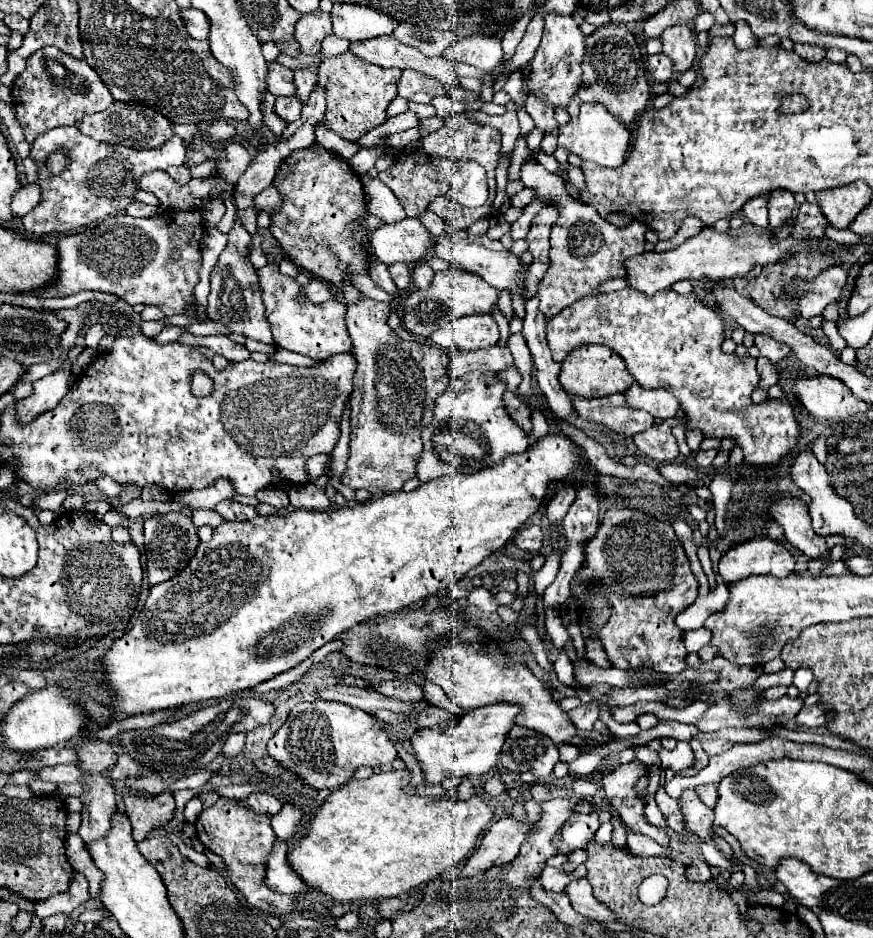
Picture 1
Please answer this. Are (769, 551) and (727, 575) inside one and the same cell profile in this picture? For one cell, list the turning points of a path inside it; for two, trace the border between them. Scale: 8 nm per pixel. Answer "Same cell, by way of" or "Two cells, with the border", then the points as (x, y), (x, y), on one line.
Same cell, by way of (745, 557), (733, 568)

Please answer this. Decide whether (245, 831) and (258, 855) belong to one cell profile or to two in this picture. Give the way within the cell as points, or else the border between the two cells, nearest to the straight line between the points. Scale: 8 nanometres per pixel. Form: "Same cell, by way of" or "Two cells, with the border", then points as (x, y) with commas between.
Same cell, by way of (247, 851)

